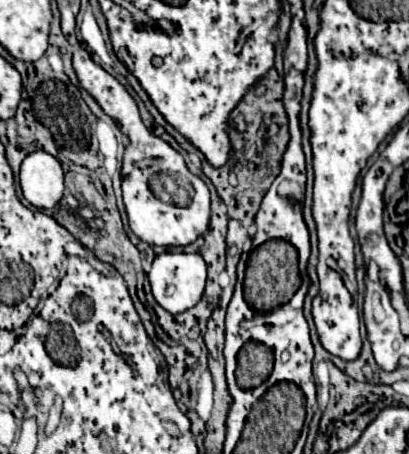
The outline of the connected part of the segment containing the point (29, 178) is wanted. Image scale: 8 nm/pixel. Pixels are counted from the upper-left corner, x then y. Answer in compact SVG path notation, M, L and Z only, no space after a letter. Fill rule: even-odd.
M43 150L25 156L19 170L23 196L37 208L53 208L63 196L63 170L57 158Z

